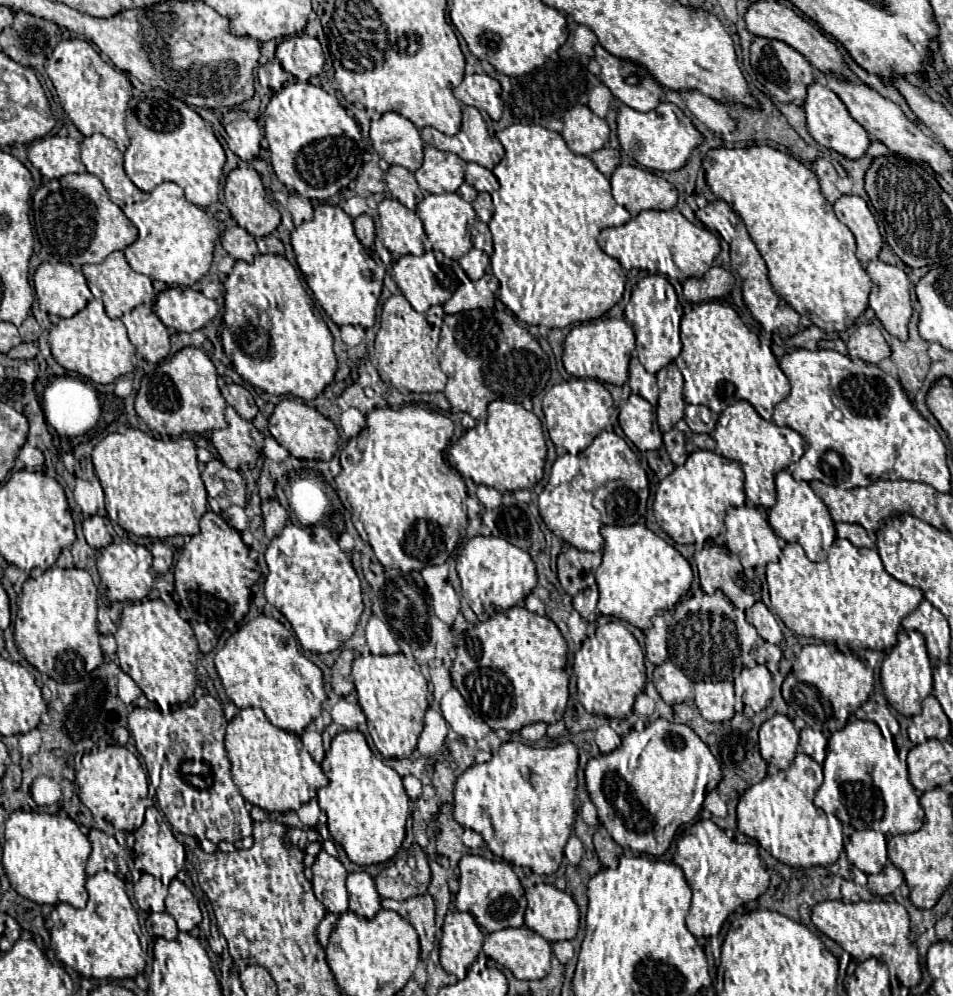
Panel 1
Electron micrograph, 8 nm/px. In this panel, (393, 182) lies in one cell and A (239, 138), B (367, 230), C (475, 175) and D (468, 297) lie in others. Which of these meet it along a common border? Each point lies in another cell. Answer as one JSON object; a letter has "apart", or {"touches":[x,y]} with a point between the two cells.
{"A":"apart","B":"apart","C":"apart","D":"apart"}

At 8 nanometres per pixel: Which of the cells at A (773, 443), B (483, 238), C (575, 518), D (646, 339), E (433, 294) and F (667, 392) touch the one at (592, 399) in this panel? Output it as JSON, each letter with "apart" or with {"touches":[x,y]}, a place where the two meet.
{"A":"apart","B":"apart","C":{"touches":[587,446]},"D":"apart","E":"apart","F":"apart"}

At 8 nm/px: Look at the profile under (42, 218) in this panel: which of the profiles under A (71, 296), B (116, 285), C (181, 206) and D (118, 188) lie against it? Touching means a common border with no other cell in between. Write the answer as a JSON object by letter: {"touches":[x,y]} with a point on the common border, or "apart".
{"A":{"touches":[65,263]},"B":{"touches":[105,258]},"C":{"touches":[137,234]},"D":{"touches":[105,189]}}

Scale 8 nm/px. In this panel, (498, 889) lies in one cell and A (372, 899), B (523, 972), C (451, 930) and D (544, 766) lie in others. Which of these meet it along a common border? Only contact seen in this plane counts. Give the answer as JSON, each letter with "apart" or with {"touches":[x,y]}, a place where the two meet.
{"A":"apart","B":{"touches":[506,927]},"C":{"touches":[473,919]},"D":{"touches":[506,861]}}

